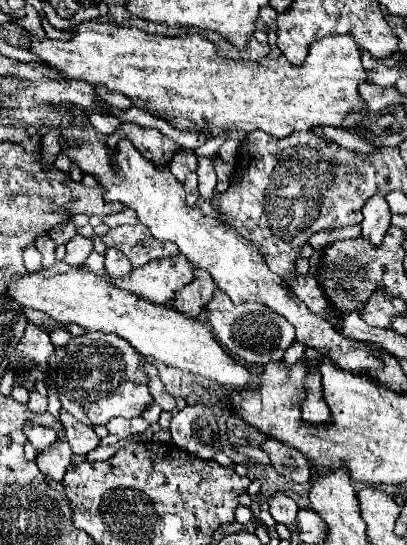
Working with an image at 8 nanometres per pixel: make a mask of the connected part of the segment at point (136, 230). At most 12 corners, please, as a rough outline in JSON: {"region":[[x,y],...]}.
{"region":[[139,221],[109,229],[101,241],[133,267],[178,254]]}

